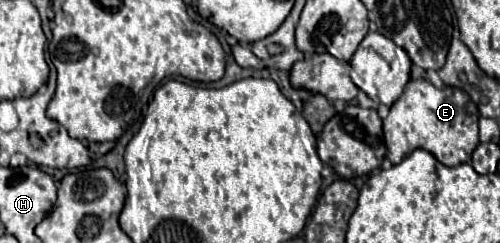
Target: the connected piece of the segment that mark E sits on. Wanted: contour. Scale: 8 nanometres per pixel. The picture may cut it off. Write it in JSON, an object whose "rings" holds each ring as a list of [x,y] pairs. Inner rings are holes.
{"rings":[[[410,80],[404,88],[404,94],[392,104],[390,114],[383,119],[383,138],[388,148],[388,160],[392,164],[398,164],[402,158],[406,158],[410,152],[422,148],[434,154],[444,166],[458,166],[462,162],[468,162],[474,148],[478,146],[478,106],[470,100],[470,96],[462,88],[446,86],[436,88],[428,80]]]}

